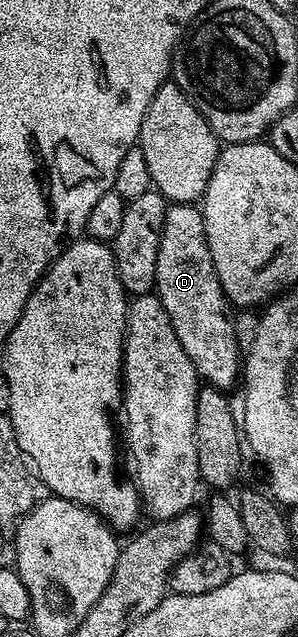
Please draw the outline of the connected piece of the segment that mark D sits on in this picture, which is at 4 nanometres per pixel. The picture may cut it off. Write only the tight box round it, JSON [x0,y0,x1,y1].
[154,202,241,391]

